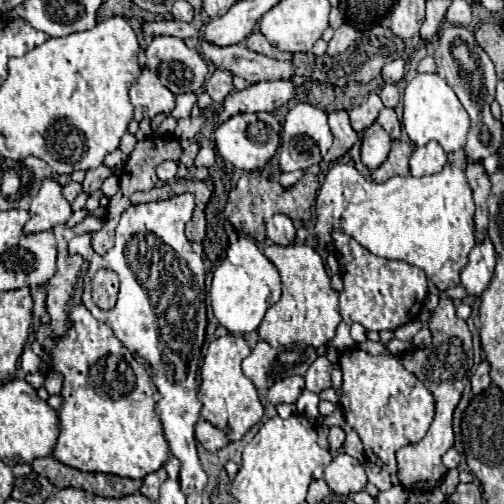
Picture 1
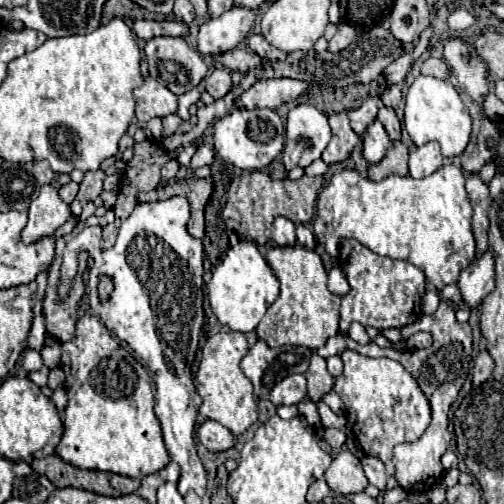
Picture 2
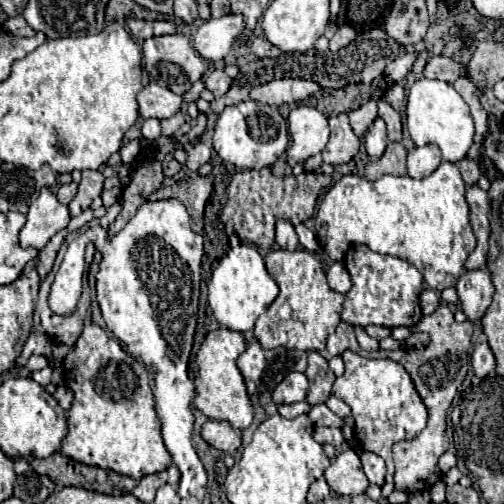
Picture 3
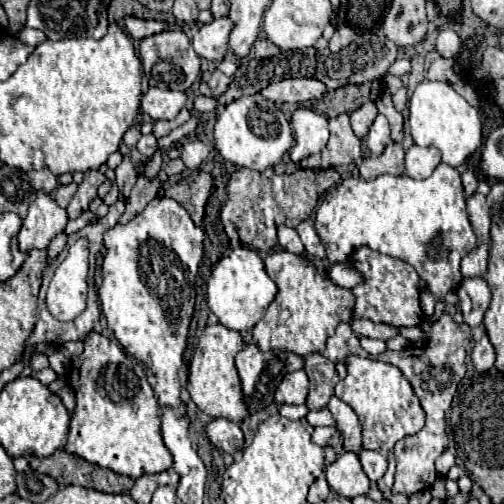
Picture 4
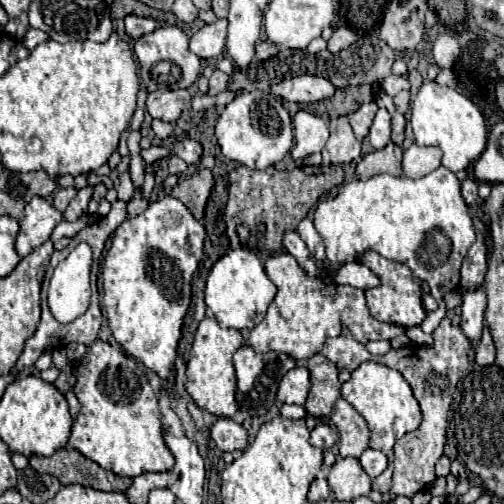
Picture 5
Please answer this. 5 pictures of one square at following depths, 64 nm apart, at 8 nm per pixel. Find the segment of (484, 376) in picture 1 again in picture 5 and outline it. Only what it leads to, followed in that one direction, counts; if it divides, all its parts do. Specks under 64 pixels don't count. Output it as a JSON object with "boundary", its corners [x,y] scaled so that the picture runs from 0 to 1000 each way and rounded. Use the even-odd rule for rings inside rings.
{"boundary":[[[960,647],[956,675],[944,687],[944,722],[952,730],[964,730],[964,726],[976,726],[980,722],[980,710],[984,710],[984,690],[980,690],[980,679],[976,679],[976,667],[972,667],[968,651]]]}

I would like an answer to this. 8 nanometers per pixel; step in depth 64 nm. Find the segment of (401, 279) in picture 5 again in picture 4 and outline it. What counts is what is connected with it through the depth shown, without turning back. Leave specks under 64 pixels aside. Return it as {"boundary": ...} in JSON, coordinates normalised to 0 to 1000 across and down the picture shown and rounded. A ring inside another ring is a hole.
{"boundary":[[[730,488],[710,492],[694,508],[694,528],[718,548],[718,560],[698,571],[702,583],[702,611],[698,631],[706,635],[738,635],[738,639],[762,639],[774,647],[829,647],[841,635],[837,611],[833,611],[833,548],[802,516],[754,504],[734,496]]]}

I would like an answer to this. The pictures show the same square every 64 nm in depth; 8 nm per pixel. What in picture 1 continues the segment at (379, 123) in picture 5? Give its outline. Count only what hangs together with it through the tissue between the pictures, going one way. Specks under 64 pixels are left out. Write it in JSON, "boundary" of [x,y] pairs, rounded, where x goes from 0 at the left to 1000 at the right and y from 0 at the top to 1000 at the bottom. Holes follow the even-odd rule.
{"boundary":[[[742,242],[734,254],[726,254],[718,266],[718,321],[726,325],[726,333],[746,337],[750,329],[758,329],[770,313],[774,286],[778,278],[754,246]]]}

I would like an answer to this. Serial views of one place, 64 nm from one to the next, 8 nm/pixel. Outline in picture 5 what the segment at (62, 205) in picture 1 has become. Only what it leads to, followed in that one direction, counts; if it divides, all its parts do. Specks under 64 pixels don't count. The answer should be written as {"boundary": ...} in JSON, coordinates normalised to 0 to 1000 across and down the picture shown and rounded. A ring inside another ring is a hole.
{"boundary":[[[67,389],[48,417],[48,437],[40,440],[40,460],[32,472],[32,500],[56,508],[67,492],[99,476],[103,456],[127,437],[123,421],[83,389]]]}

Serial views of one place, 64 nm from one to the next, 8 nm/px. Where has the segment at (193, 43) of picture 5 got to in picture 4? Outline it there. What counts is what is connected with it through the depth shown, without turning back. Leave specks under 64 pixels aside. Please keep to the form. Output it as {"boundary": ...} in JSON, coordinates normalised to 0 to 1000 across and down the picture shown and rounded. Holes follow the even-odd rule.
{"boundary":[[[452,32],[405,48],[381,75],[381,91],[389,107],[421,123],[440,123],[452,103],[452,75],[460,60],[464,60],[464,44]]]}

